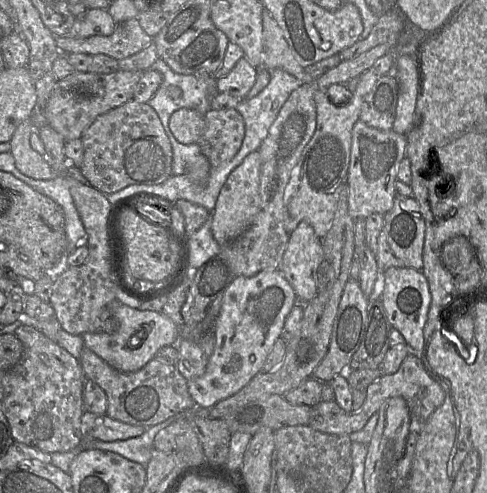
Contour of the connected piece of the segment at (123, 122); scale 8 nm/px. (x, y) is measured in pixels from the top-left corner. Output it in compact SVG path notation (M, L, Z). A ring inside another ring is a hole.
M131 99L99 116L83 132L81 141L84 147L84 158L80 170L89 184L103 194L115 193L130 185L157 185L172 176L171 143L157 113L147 103Z

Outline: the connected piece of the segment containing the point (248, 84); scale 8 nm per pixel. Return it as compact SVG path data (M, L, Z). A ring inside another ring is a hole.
M243 56L228 75L216 80L218 93L227 93L240 100L245 99L255 84L258 70Z

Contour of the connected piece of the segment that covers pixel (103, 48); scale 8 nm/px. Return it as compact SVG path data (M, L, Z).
M137 18L118 23L114 32L109 36L56 38L57 47L62 54L84 53L90 56L105 54L116 60L138 53L151 42L153 38L142 29Z

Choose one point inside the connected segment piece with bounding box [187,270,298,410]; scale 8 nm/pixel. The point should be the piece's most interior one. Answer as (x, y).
(253, 311)

